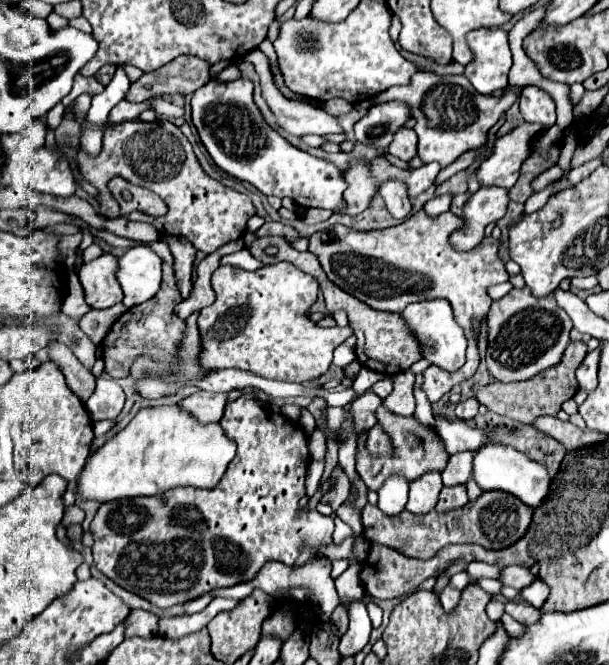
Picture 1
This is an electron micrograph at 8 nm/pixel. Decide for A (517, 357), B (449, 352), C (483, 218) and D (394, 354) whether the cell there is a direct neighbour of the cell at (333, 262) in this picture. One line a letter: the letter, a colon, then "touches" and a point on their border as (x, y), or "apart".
A: touches (488, 309)
B: touches (455, 321)
C: touches (458, 249)
D: touches (346, 291)

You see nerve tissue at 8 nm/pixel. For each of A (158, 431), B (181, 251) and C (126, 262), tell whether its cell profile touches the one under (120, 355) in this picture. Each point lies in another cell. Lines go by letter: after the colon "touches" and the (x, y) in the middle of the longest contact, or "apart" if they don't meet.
A: apart
B: touches (173, 267)
C: touches (160, 281)

